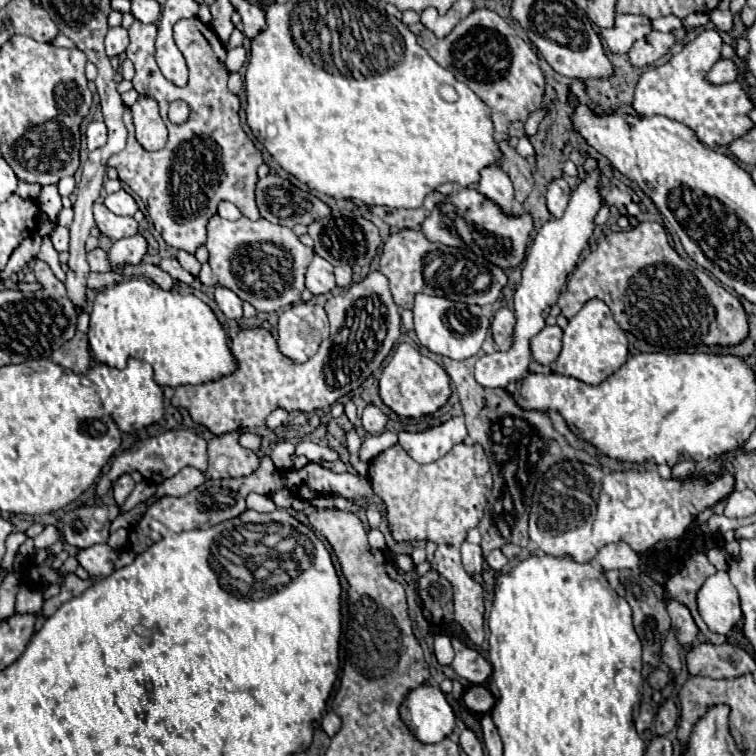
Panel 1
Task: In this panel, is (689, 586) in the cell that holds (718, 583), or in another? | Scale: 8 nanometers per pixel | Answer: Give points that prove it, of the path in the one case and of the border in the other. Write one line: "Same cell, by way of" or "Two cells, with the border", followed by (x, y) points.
Two cells, with the border (718, 571), (710, 578), (707, 578), (703, 586), (701, 586), (697, 594), (697, 604), (699, 614), (709, 627), (709, 630), (727, 637)

